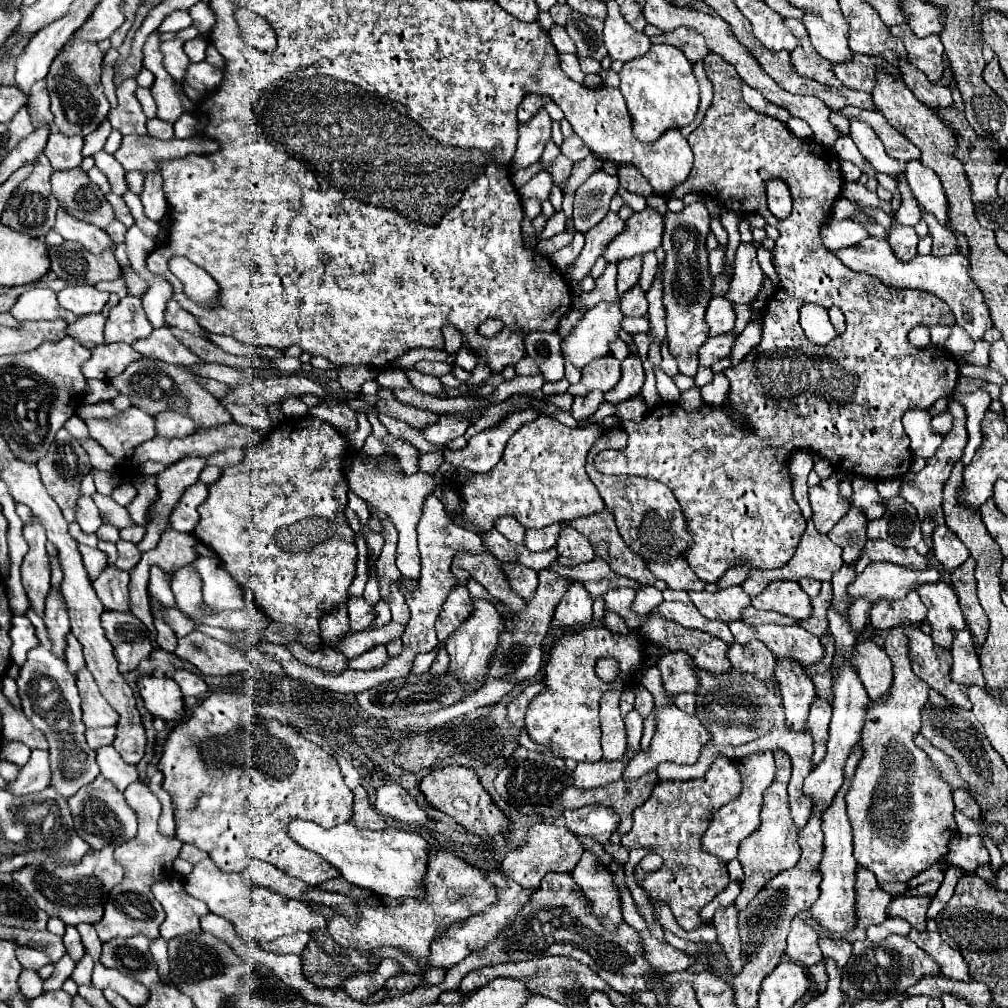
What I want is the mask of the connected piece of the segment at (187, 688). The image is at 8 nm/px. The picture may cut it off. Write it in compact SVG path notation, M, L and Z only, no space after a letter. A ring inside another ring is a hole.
M179 669L179 671L175 671L173 679L181 687L181 693L183 695L195 695L195 697L199 697L199 695L207 693L207 683L199 675L195 675L195 673L189 673L189 671Z

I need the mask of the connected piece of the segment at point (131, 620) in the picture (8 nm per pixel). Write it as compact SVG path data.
M105 611L101 615L101 625L105 629L105 637L113 645L121 673L137 669L141 659L149 657L153 651L147 629L141 629L141 621L131 613Z

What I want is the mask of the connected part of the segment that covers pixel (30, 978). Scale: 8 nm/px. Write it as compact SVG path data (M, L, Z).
M23 971L19 975L19 989L21 993L31 999L31 997L39 997L39 993L43 993L43 981L41 977L37 975L37 971Z

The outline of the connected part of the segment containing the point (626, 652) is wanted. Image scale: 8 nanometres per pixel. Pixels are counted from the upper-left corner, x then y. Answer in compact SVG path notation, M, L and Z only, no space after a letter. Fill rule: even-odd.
M585 627L577 633L565 633L559 637L549 655L545 669L545 691L537 695L525 715L525 727L529 737L551 749L557 757L573 761L599 761L601 759L601 729L599 729L599 699L605 691L621 685L643 663L641 639L637 631L629 635L611 633L605 627ZM599 659L615 659L619 663L619 677L613 683L605 683L595 675L595 663Z

